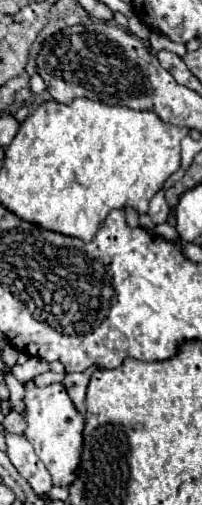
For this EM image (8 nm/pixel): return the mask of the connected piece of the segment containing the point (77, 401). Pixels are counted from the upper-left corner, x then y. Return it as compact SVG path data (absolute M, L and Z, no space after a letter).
M88 367L88 369L82 371L82 373L66 373L64 379L60 381L60 383L64 385L64 389L68 391L68 395L70 395L72 403L74 403L74 407L76 407L78 411L82 411L82 401L84 401L84 397L86 397L86 387L88 387L90 375L92 375L96 369L100 369L100 367Z

